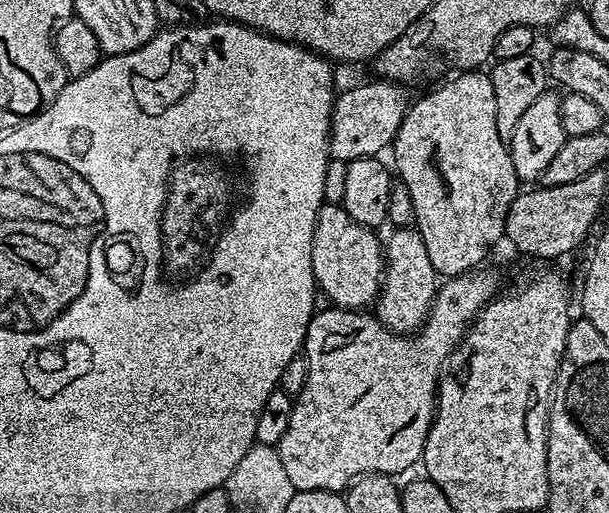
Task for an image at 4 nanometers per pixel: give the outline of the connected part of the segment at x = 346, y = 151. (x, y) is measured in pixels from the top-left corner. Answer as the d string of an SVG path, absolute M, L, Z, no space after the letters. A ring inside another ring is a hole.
M390 81L363 83L360 87L351 87L348 91L339 91L331 110L331 159L340 159L348 164L354 159L369 159L378 156L392 146L395 134L407 112L408 100L403 100L402 86Z

